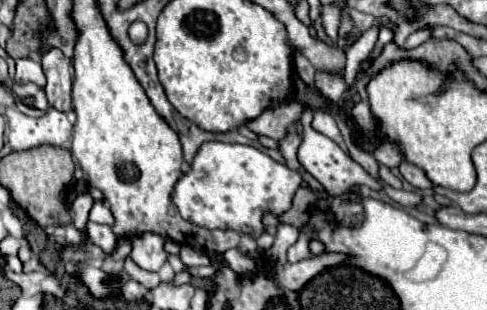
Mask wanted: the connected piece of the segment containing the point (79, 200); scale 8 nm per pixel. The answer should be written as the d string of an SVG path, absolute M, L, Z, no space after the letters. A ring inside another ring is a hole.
M84 193L84 195L78 195L76 197L76 201L72 203L72 213L74 213L74 227L78 229L78 231L86 231L86 223L88 223L88 213L90 213L90 209L92 209L92 197L88 195L88 193Z

